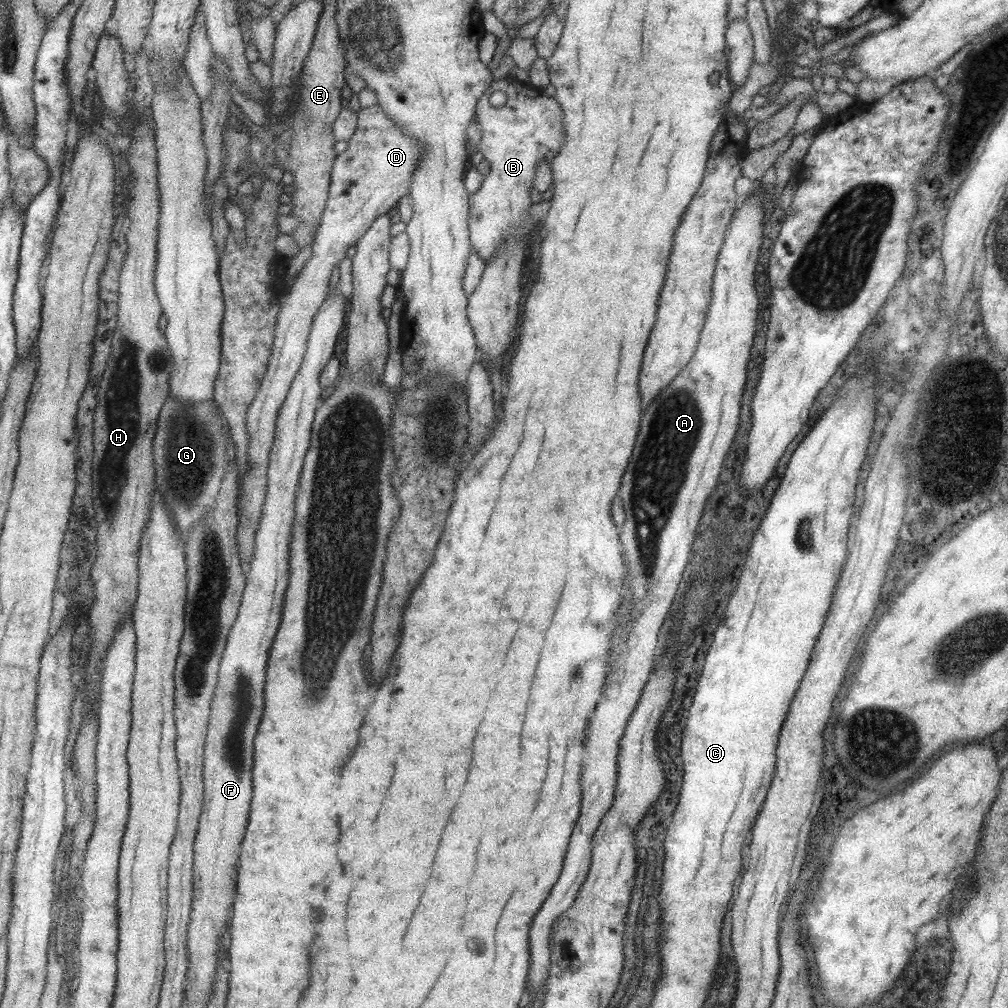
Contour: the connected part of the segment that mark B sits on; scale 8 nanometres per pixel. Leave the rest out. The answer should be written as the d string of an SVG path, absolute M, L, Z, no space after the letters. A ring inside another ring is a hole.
M504 78L493 81L478 100L475 110L476 120L482 126L482 139L479 151L490 162L490 172L478 192L469 194L469 235L470 246L478 251L484 263L492 259L498 245L512 235L514 239L530 240L536 230L530 228L530 194L534 188L536 165L546 159L552 162L554 155L564 143L564 110L556 97L547 96L542 89L536 90L525 83ZM506 92L508 98L504 105L493 106L490 94Z

